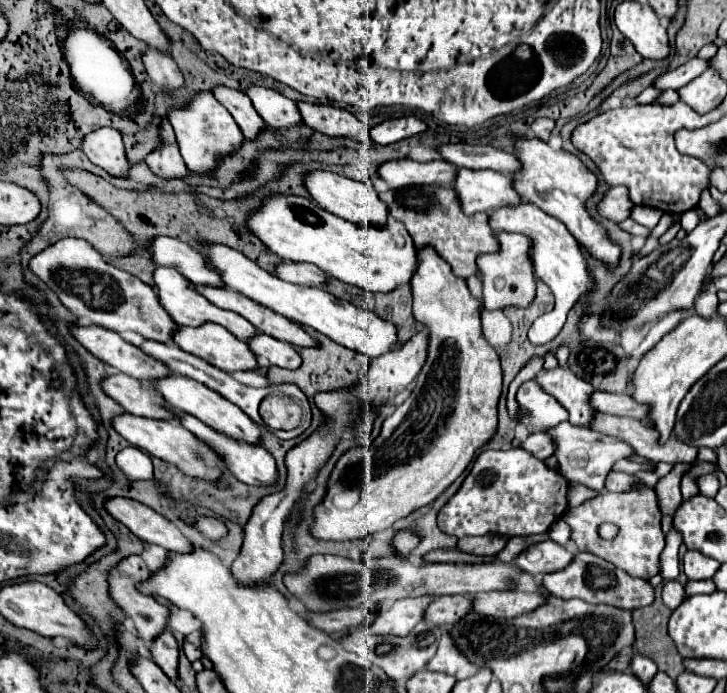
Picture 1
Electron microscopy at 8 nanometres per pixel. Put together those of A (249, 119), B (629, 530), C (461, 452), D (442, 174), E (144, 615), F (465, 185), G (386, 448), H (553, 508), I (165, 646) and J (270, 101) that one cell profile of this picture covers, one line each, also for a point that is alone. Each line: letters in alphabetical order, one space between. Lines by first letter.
A
B
C G
D
E
F
H
I
J

